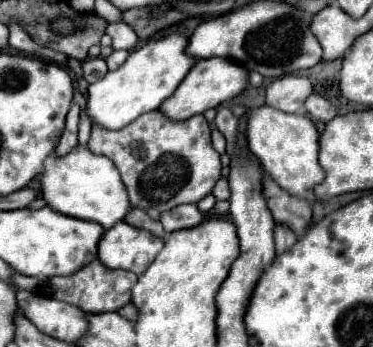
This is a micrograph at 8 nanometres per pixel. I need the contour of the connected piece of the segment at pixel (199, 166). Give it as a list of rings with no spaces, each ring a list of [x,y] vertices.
[[[150,111],[122,127],[122,131],[102,131],[102,127],[92,127],[88,149],[108,157],[116,165],[128,189],[132,207],[154,207],[160,213],[184,203],[198,203],[212,191],[222,171],[220,155],[212,147],[210,127],[204,115],[172,123],[160,111]]]

